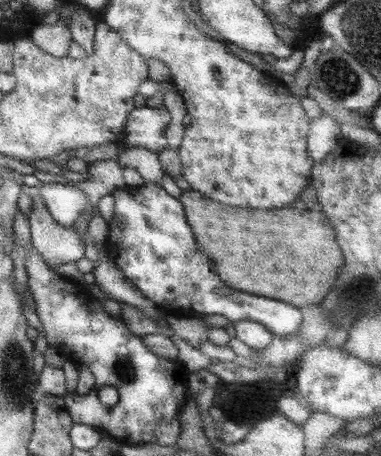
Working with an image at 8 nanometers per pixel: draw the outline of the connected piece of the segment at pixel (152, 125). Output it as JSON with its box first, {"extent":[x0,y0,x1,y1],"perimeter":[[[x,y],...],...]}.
{"extent":[118,104,171,153],"perimeter":[[[162,104],[159,107],[143,105],[129,113],[123,136],[118,143],[123,148],[142,146],[159,153],[168,148],[166,128],[171,114]]]}

